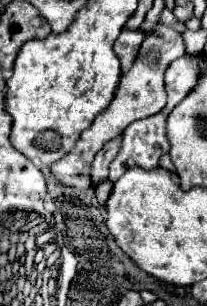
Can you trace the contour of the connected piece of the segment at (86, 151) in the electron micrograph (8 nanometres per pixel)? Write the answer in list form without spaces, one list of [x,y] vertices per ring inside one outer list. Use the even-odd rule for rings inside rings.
[[[161,24],[161,28],[157,26],[143,40],[141,50],[137,54],[137,60],[131,66],[131,70],[121,78],[121,82],[117,86],[117,92],[115,92],[115,98],[111,100],[109,108],[95,118],[91,128],[81,132],[75,148],[67,156],[63,156],[57,164],[51,166],[51,178],[55,182],[63,184],[63,186],[71,186],[71,188],[77,188],[77,190],[91,188],[91,184],[89,184],[89,168],[91,166],[87,166],[87,164],[91,164],[95,154],[103,148],[103,144],[109,142],[113,136],[121,134],[125,126],[129,126],[135,120],[153,116],[165,106],[167,94],[165,94],[165,86],[163,86],[163,72],[173,60],[177,60],[183,54],[185,54],[183,36],[179,32],[175,32],[173,28],[169,28],[169,26],[163,26],[163,24]]]

